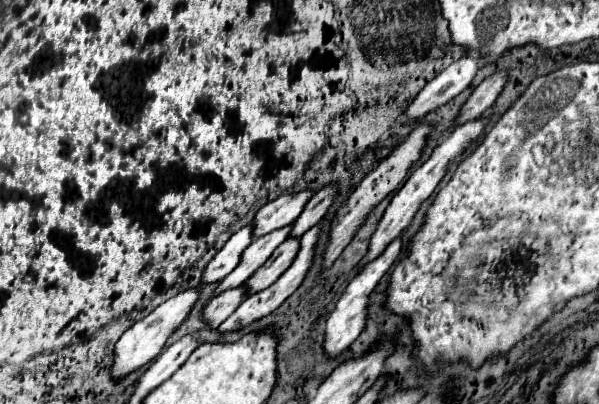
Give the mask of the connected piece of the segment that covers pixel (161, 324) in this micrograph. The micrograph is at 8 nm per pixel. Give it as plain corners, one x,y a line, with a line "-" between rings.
186,289
176,293
174,297
170,297
168,301
164,301
162,305
158,305
148,317
140,319
138,323
134,323
116,343
116,357
114,357
114,367
112,367
112,375
114,377
124,377
130,371
140,369
142,365
146,365
148,361
152,361
162,349
164,343
168,341
168,337
186,321
186,317
190,315
192,307
196,305
196,301
200,299
200,289

